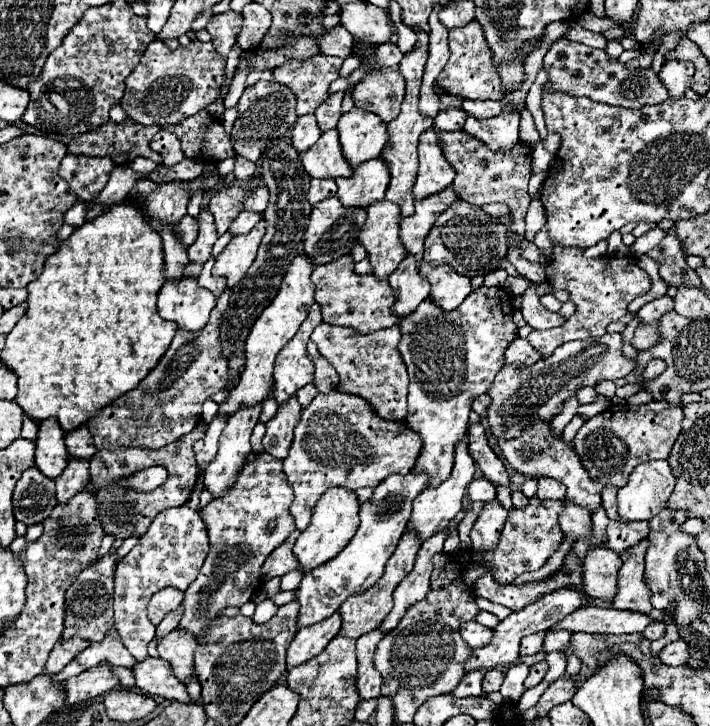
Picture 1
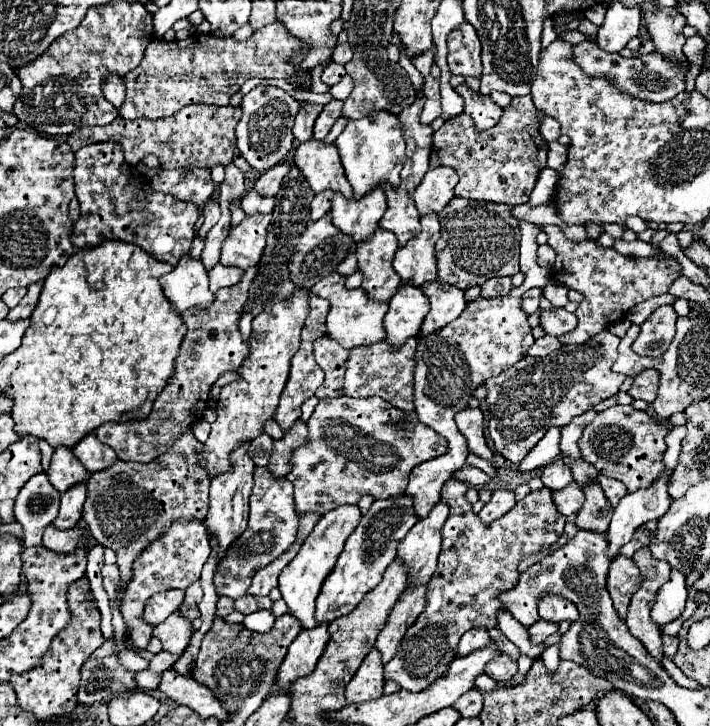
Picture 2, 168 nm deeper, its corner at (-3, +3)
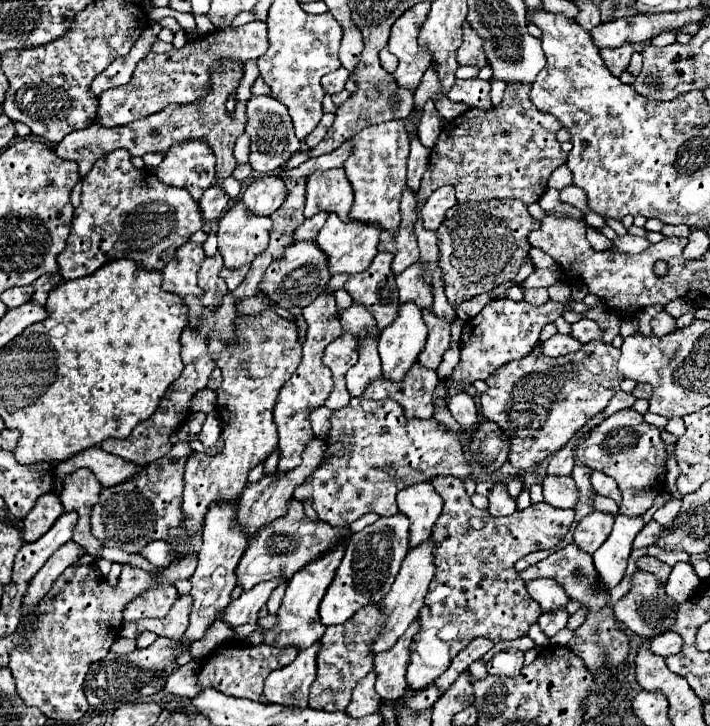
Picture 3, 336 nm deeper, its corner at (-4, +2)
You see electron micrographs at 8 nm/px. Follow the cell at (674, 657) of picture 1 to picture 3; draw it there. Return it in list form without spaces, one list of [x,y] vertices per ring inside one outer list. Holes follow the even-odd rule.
[[[664,632],[652,640],[652,652],[660,656],[672,656],[682,650],[682,638],[676,632]]]

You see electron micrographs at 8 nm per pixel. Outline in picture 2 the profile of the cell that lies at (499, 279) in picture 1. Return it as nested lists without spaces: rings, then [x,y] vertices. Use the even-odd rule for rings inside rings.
[[[499,277],[499,279],[491,279],[489,283],[481,285],[481,297],[489,299],[489,297],[503,297],[513,289],[513,283],[509,277]]]

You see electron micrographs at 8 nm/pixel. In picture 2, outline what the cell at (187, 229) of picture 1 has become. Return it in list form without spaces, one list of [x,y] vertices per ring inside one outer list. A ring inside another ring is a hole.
[[[93,143],[79,149],[75,153],[73,175],[81,213],[71,233],[75,251],[97,247],[103,239],[117,239],[141,245],[145,253],[173,267],[189,253],[195,237],[195,221],[199,219],[199,207],[153,191],[147,177],[127,165],[119,143]]]

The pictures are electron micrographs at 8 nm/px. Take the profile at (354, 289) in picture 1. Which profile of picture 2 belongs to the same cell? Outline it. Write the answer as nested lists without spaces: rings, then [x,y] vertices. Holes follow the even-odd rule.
[[[333,271],[331,275],[327,275],[319,283],[315,283],[315,287],[311,291],[319,297],[325,297],[331,303],[331,311],[327,315],[327,335],[331,339],[335,339],[339,345],[343,345],[345,349],[373,345],[373,343],[385,339],[383,317],[389,309],[387,303],[371,301],[363,289],[347,291],[345,289],[345,277],[339,275],[337,271]]]

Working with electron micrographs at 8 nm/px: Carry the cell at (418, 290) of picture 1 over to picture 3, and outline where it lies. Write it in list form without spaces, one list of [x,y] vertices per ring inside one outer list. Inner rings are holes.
[[[404,302],[390,326],[380,332],[378,354],[382,358],[382,374],[390,380],[400,380],[408,366],[416,362],[426,342],[426,322],[414,302]]]

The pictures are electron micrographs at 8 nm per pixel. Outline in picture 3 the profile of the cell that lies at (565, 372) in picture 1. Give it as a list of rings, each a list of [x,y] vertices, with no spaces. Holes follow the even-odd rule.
[[[602,340],[586,342],[578,352],[558,358],[544,356],[536,346],[532,354],[528,354],[528,358],[506,362],[492,372],[492,376],[486,380],[488,390],[480,396],[480,406],[484,418],[496,422],[510,440],[508,462],[514,468],[534,470],[546,456],[560,450],[560,446],[564,446],[592,416],[596,416],[608,406],[612,396],[620,390],[620,382],[624,380],[624,376],[616,370],[618,356],[620,350],[612,344],[604,344]]]

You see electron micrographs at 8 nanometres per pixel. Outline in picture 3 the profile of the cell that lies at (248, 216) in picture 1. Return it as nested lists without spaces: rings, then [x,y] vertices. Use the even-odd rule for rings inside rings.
[[[266,176],[252,182],[242,194],[244,206],[256,216],[270,216],[286,200],[286,186],[276,176]]]

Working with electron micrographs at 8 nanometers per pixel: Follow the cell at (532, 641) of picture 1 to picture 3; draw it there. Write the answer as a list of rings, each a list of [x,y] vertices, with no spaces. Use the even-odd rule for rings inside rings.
[[[554,610],[552,614],[542,614],[542,616],[538,618],[538,624],[540,624],[542,632],[544,632],[548,638],[552,638],[558,630],[562,630],[562,628],[566,626],[568,618],[570,618],[570,616],[568,616],[566,610]]]

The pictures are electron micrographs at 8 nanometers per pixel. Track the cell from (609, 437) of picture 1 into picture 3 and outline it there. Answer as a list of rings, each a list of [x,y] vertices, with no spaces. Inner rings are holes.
[[[632,408],[618,410],[602,424],[594,426],[590,434],[576,446],[576,456],[584,466],[600,470],[618,482],[622,492],[622,514],[644,514],[666,486],[666,446],[660,438],[660,430],[648,424],[642,414]]]

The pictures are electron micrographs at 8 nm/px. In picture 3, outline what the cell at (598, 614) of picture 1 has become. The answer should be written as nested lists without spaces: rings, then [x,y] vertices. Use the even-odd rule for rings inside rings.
[[[538,578],[526,584],[528,594],[540,604],[542,612],[552,612],[552,610],[560,610],[566,608],[570,598],[564,594],[564,588],[556,582],[552,582],[550,578]]]

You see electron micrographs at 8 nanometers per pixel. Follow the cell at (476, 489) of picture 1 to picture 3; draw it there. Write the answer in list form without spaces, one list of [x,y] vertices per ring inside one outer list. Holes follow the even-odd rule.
[[[352,398],[348,406],[334,410],[330,416],[330,432],[324,438],[326,452],[322,456],[320,466],[294,490],[296,500],[310,500],[318,518],[328,522],[330,526],[342,528],[352,524],[366,512],[376,512],[380,516],[392,516],[398,512],[396,494],[410,486],[412,482],[430,480],[438,474],[450,474],[456,478],[474,478],[472,466],[466,462],[462,444],[454,432],[446,426],[430,420],[420,418],[406,418],[404,408],[390,400],[366,400],[366,398]]]

